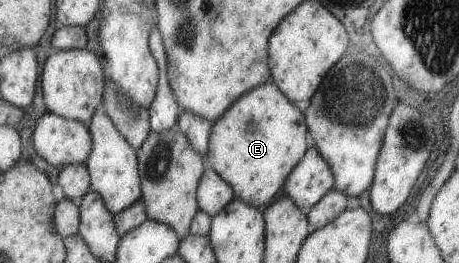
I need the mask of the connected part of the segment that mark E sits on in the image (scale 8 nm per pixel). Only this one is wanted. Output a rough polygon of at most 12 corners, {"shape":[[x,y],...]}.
{"shape":[[272,83],[211,123],[204,161],[267,206],[310,147],[303,112]]}

